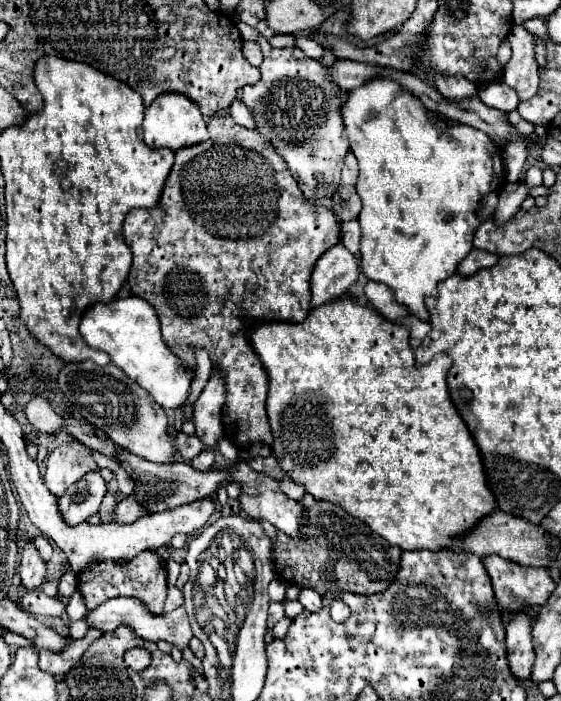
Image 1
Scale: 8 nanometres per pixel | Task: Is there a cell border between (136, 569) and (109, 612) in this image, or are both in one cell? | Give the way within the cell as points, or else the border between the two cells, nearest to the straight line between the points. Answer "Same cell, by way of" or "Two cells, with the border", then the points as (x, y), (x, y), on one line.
Two cells, with the border (88, 611), (98, 608), (107, 600), (112, 600), (114, 597), (121, 596), (138, 598), (139, 600), (141, 600), (142, 603), (145, 603), (146, 607)

